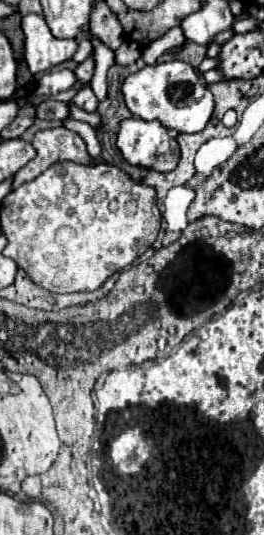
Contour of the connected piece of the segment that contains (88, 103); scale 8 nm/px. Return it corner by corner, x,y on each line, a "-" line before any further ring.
84,87
84,89
80,89
76,95
74,95
74,105
78,105
80,109
84,109
84,111
88,111
88,113
96,113
96,109
98,109
98,99
96,99
96,95
94,95
94,91
90,89
90,87

